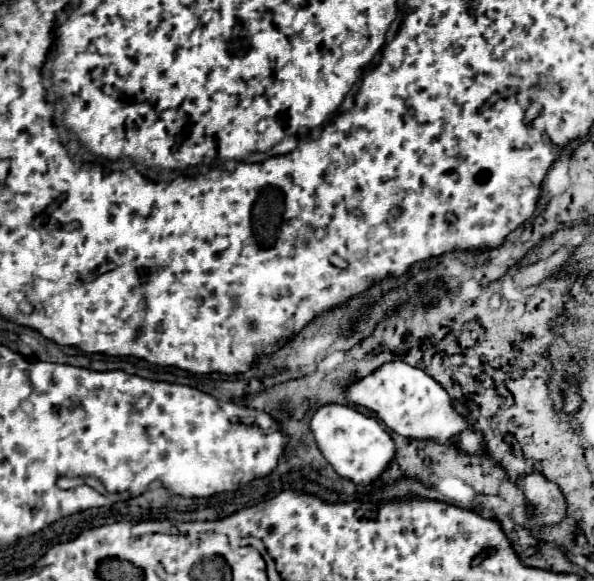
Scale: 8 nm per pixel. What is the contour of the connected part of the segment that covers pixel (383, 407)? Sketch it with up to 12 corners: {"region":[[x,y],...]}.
{"region":[[388,361],[344,385],[398,435],[458,437],[478,453],[482,435],[454,413],[422,369]]}

